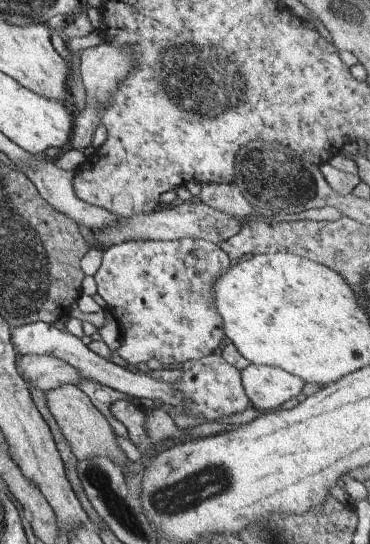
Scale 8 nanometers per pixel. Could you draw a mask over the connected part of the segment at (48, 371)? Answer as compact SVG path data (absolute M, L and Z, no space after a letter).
M24 354L17 358L16 365L20 375L30 384L47 392L59 385L76 384L85 381L81 372L76 371L69 363L54 356Z

